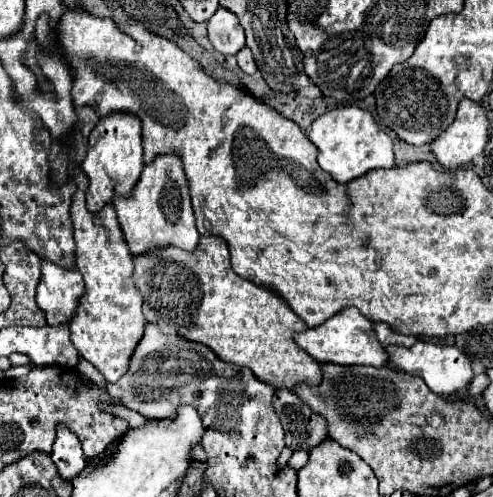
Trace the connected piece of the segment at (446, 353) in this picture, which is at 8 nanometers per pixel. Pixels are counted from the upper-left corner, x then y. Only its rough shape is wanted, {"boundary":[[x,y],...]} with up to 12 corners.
{"boundary":[[416,341],[388,349],[390,365],[438,395],[464,397],[474,377],[458,347]]}

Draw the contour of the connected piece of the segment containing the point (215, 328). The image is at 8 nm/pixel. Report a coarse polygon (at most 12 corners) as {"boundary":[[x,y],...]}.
{"boundary":[[228,245],[134,257],[146,321],[274,389],[320,385],[306,323]]}

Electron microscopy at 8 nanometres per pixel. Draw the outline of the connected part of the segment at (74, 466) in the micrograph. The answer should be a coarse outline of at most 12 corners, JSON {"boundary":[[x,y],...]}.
{"boundary":[[56,433],[52,459],[66,481],[86,467],[76,435]]}

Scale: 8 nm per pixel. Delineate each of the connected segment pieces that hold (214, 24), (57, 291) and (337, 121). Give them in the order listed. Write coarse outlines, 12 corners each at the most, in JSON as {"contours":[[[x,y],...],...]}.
{"contours":[[[218,9],[208,21],[212,47],[236,55],[244,29],[234,13]],[[42,259],[38,307],[68,323],[84,293],[78,269]],[[338,107],[308,131],[318,165],[348,183],[394,167],[372,113]]]}

